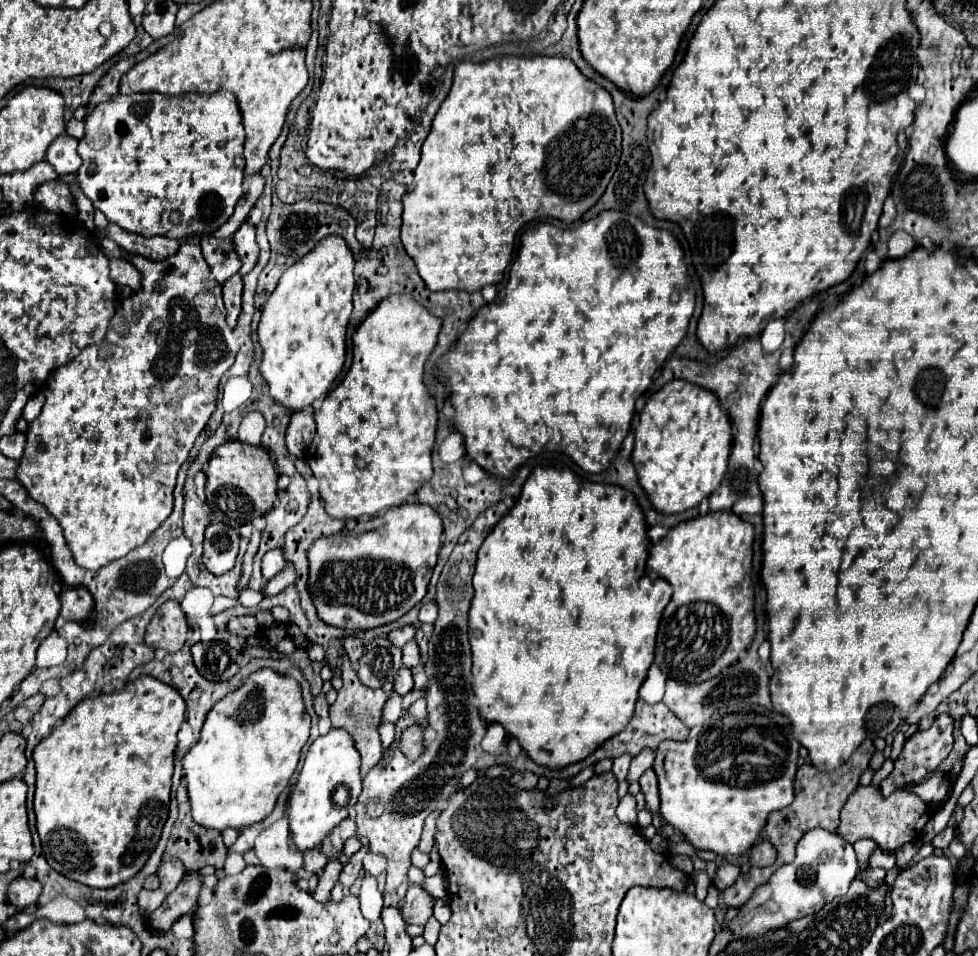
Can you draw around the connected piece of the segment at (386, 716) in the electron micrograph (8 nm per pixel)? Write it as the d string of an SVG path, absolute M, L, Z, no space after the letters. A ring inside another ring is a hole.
M393 694L382 710L382 723L396 722L402 715L401 695Z

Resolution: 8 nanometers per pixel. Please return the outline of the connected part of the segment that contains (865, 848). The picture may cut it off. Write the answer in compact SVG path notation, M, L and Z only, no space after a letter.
M863 838L863 840L857 840L857 842L853 844L853 848L855 848L855 852L857 852L857 858L859 858L861 870L867 870L867 868L869 868L867 858L869 858L871 852L875 850L875 846L877 846L877 844L875 844L871 838Z

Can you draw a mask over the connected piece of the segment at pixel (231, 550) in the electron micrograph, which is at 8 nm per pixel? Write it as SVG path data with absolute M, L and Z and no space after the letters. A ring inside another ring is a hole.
M221 522L207 526L205 542L203 542L203 564L205 568L221 576L235 566L235 558L239 552L239 534L235 528L229 528Z

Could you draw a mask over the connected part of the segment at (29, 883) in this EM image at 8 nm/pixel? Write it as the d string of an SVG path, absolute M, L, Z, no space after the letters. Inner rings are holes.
M17 878L9 886L9 902L17 908L27 908L37 904L39 894L41 894L41 884L37 880Z

